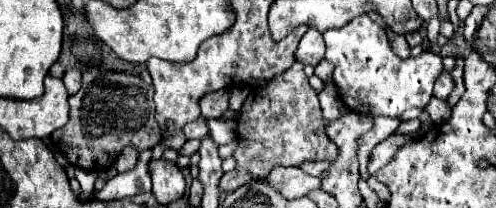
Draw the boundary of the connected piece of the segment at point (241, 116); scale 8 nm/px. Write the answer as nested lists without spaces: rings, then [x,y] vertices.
[[[295,62],[287,72],[253,88],[237,112],[237,170],[263,178],[275,166],[299,166],[305,160],[335,160],[337,148],[325,132],[325,118],[317,92],[311,88],[303,64]]]

